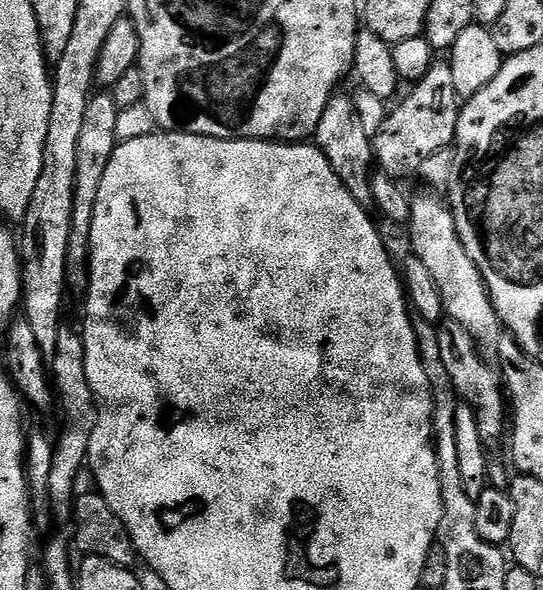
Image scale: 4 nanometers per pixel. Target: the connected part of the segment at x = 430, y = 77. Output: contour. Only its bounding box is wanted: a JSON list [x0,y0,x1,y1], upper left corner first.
[373,61,461,181]

